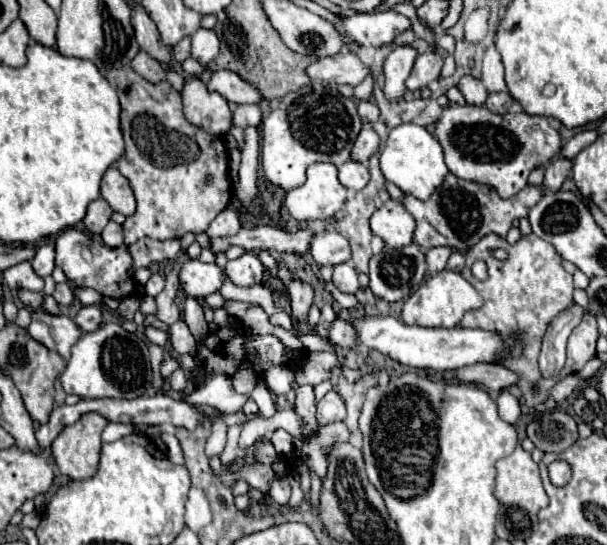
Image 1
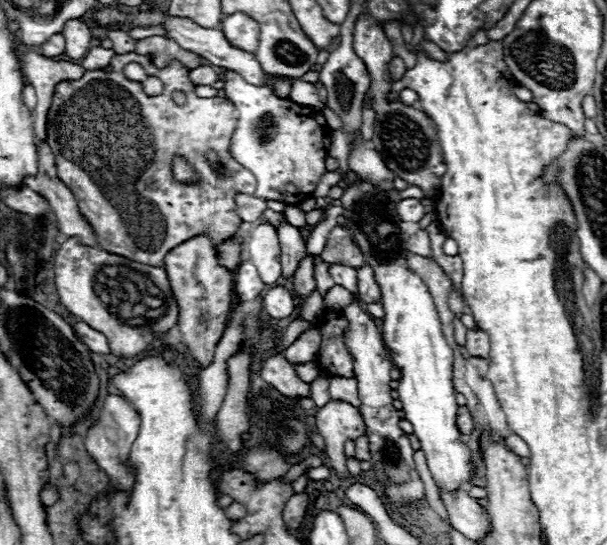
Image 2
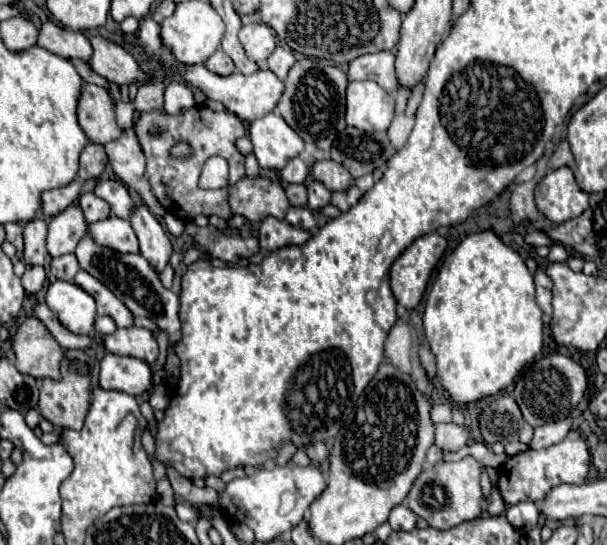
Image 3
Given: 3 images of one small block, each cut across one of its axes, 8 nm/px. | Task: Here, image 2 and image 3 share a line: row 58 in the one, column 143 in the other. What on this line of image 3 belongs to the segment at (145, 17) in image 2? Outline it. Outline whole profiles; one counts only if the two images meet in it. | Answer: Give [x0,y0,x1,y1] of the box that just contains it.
[130,206,172,274]

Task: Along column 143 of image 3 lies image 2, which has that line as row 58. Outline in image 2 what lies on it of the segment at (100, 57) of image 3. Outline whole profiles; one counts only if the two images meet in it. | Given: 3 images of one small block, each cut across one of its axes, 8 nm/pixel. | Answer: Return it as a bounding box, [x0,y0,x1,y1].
[64,20,90,60]

